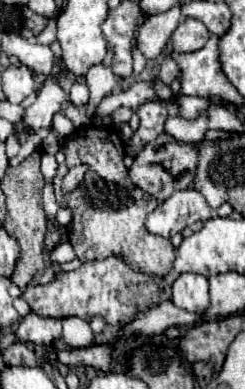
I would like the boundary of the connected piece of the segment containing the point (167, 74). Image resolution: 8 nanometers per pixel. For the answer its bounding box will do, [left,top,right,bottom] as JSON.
[159,54,179,84]

